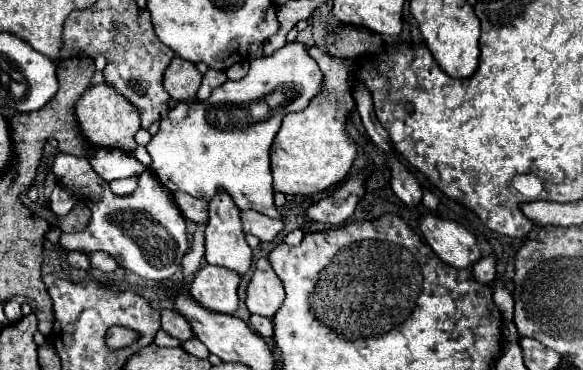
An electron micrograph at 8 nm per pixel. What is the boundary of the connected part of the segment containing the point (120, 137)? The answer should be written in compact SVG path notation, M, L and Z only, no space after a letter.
M98 82L90 86L82 98L76 104L76 116L80 122L80 128L84 132L84 138L90 146L102 146L102 148L118 148L128 154L136 150L134 134L140 130L140 114L134 104L130 104L112 84Z

